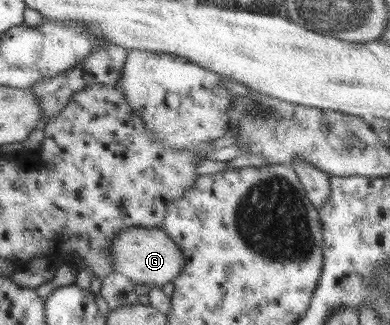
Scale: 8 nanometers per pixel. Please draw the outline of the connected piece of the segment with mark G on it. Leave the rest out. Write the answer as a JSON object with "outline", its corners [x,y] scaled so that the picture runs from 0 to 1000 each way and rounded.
{"outline":[[[408,698],[321,702],[290,732],[282,794],[290,837],[326,849],[338,868],[415,883],[462,843],[474,800],[454,751]]]}

